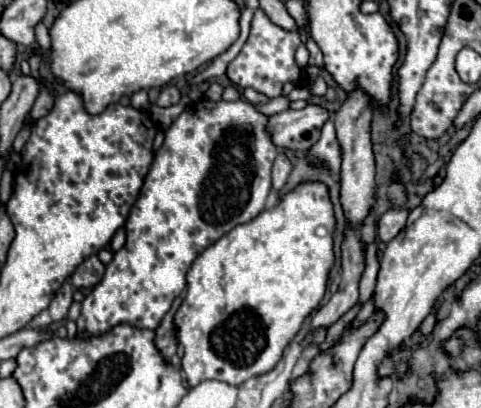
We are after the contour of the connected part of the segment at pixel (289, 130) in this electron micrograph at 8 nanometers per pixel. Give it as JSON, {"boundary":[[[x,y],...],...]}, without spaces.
{"boundary":[[[308,104],[304,110],[284,110],[268,118],[266,132],[278,148],[306,152],[320,138],[320,130],[328,120],[328,112],[316,104]]]}

